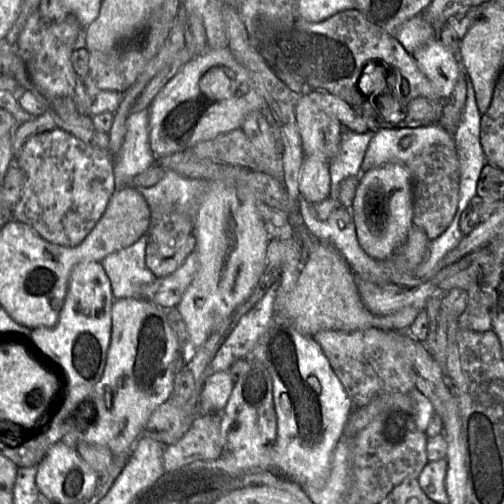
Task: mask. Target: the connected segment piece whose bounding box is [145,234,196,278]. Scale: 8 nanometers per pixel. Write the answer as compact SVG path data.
M190 234L186 242L171 257L162 257L157 244L150 240L146 246L145 263L156 278L163 278L174 273L188 258L195 253L196 240Z

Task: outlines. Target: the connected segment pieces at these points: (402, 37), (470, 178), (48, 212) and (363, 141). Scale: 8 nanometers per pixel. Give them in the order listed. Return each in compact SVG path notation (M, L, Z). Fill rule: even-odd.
M418 14L399 26L393 37L412 54L417 48L437 36L437 30Z
M466 76L466 102L461 121L453 138L460 160L459 202L455 216L460 216L471 200L477 197L477 187L486 157L481 145L480 123L475 92L470 77Z
M58 127L30 138L15 156L14 164L23 172L24 184L20 199L13 208L12 218L30 226L42 238L53 244L78 246L101 219L116 190L111 151L87 144Z
M344 132L338 155L329 163L331 189L335 190L333 199L337 199L338 186L348 178L361 174L361 166L374 132Z

